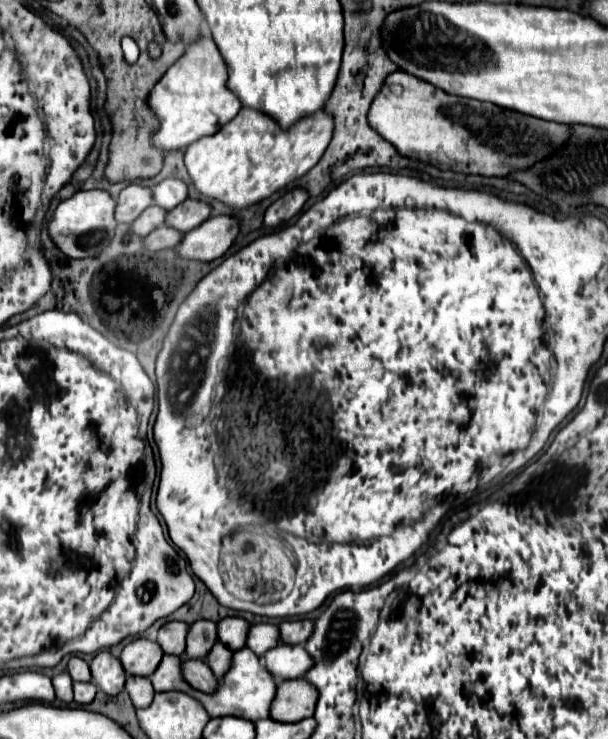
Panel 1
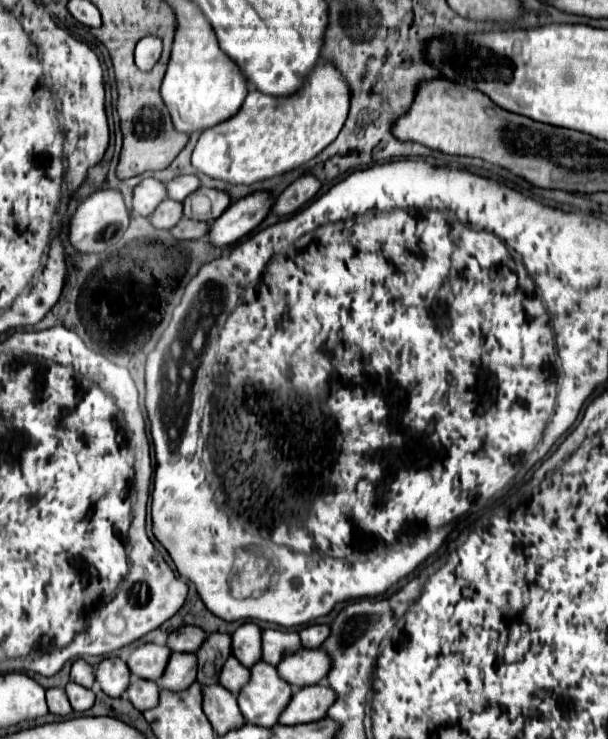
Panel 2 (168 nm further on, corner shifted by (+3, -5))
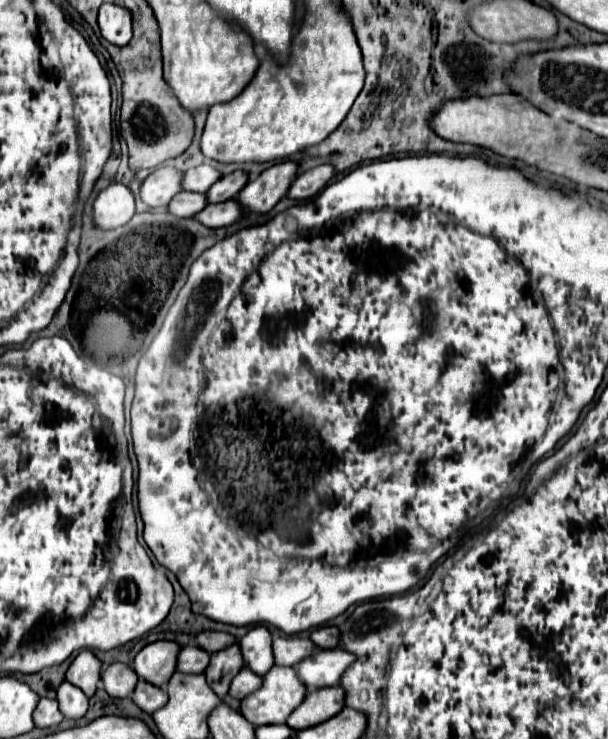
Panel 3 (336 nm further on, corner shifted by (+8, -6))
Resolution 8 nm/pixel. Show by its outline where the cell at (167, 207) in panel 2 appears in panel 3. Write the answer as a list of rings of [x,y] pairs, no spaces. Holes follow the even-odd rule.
[[[179,192],[167,206],[169,214],[177,216],[177,218],[191,218],[195,216],[199,210],[203,210],[207,206],[205,194],[195,194],[195,192]]]

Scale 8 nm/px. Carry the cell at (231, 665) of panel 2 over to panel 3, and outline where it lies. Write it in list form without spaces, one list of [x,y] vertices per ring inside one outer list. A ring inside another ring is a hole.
[[[241,668],[239,674],[231,680],[229,696],[237,698],[237,700],[243,700],[247,694],[251,694],[259,688],[259,682],[261,682],[261,676],[257,676],[255,672],[251,672],[247,668]]]

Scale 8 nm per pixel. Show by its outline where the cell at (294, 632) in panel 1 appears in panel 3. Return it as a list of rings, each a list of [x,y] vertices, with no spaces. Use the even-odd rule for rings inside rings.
[[[323,626],[311,632],[311,640],[319,648],[337,648],[339,646],[339,630],[335,626]]]

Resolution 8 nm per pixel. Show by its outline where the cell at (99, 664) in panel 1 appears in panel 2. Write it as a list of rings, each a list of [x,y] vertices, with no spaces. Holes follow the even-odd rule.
[[[118,657],[104,659],[96,669],[96,681],[100,683],[102,691],[110,697],[120,697],[128,689],[130,675],[132,673],[128,665]]]

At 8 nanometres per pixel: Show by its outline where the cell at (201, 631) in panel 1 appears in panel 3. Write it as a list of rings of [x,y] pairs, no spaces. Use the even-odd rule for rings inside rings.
[[[231,644],[231,646],[211,654],[209,666],[205,668],[203,674],[205,674],[211,690],[219,698],[225,698],[227,690],[229,690],[229,682],[239,672],[239,668],[243,668],[243,658],[239,654],[239,646]]]

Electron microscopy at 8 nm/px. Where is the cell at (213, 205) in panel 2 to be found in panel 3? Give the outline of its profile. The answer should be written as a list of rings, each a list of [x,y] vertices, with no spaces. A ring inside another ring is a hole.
[[[233,172],[229,176],[219,178],[207,192],[207,202],[209,204],[219,204],[219,202],[227,202],[231,198],[235,198],[235,194],[239,194],[239,190],[247,184],[247,174],[243,172]]]

